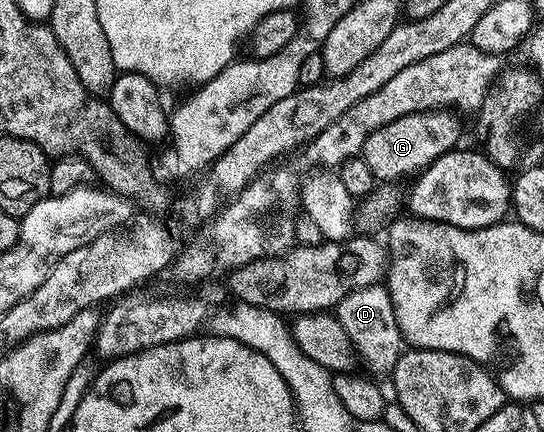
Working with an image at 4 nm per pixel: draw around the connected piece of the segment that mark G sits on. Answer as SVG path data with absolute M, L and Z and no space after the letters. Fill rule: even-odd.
M447 108L419 110L415 114L401 116L377 128L377 132L373 132L369 140L365 140L361 156L380 183L394 183L399 180L395 178L401 178L405 174L418 175L432 162L436 162L442 154L448 154L460 145L458 116L460 117L458 113Z

